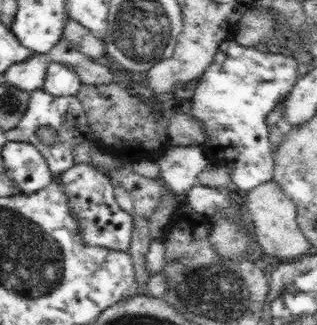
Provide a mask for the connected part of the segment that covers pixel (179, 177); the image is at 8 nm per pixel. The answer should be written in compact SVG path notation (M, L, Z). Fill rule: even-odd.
M200 144L169 146L157 164L161 179L174 193L186 195L198 184L198 175L204 172L209 160L205 159Z

